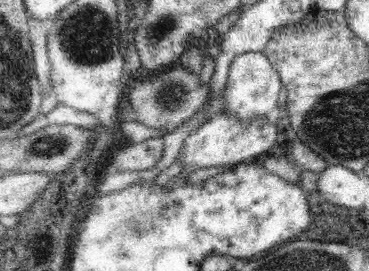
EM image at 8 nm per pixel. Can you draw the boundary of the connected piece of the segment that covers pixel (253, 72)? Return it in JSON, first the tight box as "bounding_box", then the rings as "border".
{"bounding_box":[222,50,282,117],"border":[[[263,50],[253,53],[238,54],[231,63],[228,78],[225,83],[225,109],[222,113],[232,113],[232,117],[265,117],[277,108],[277,97],[281,91],[282,81],[277,70],[271,67],[272,62],[268,60]]]}

